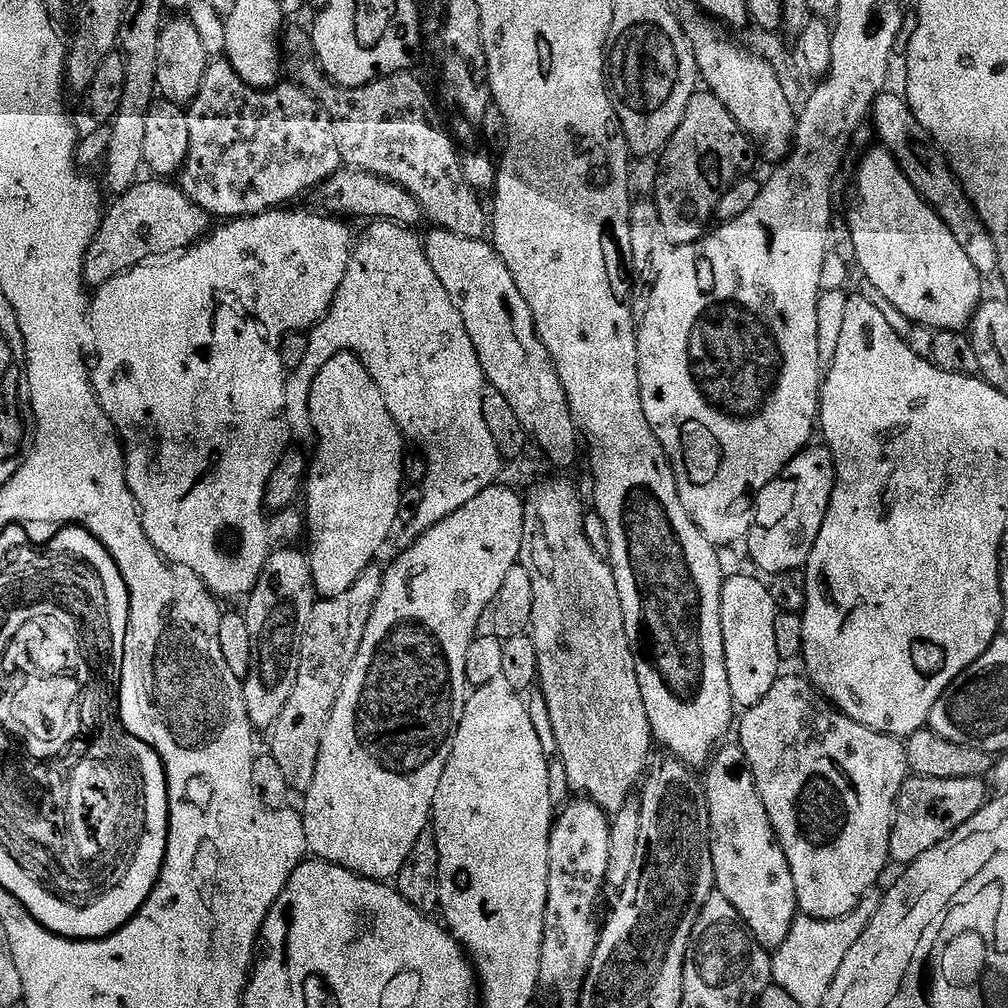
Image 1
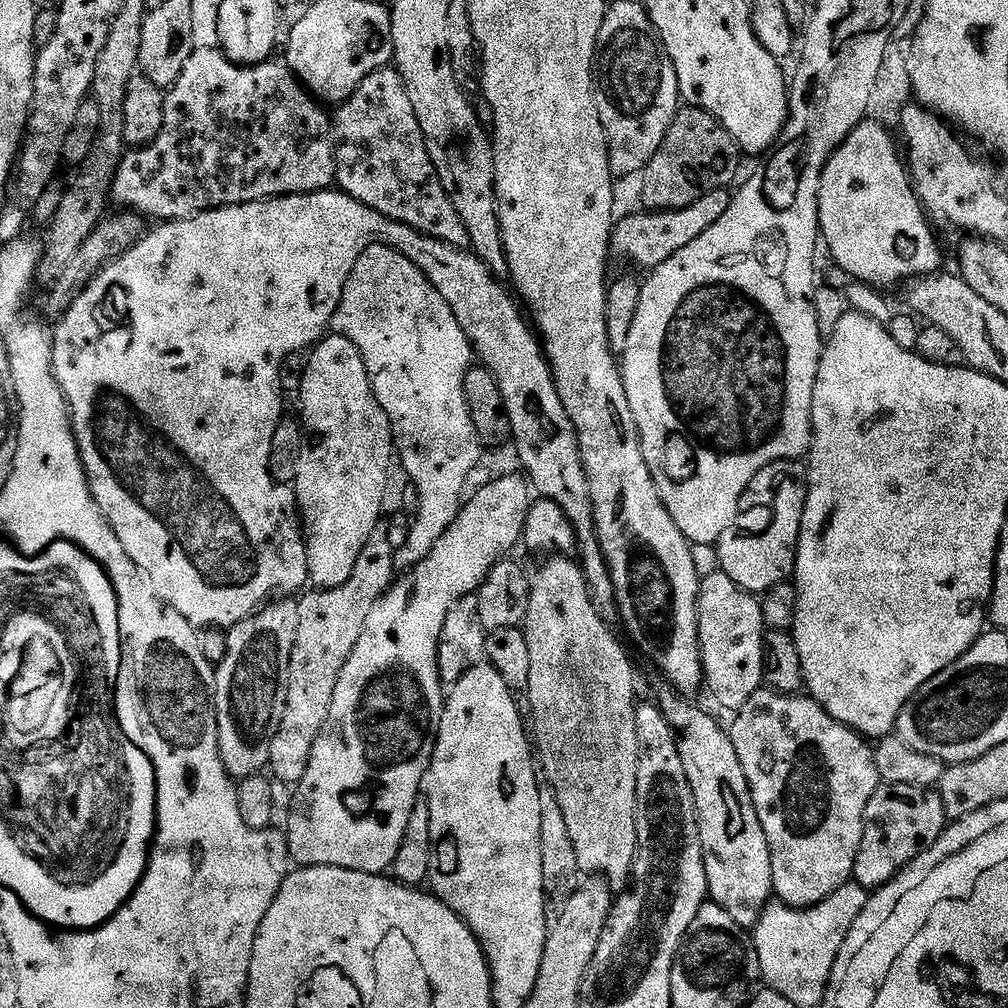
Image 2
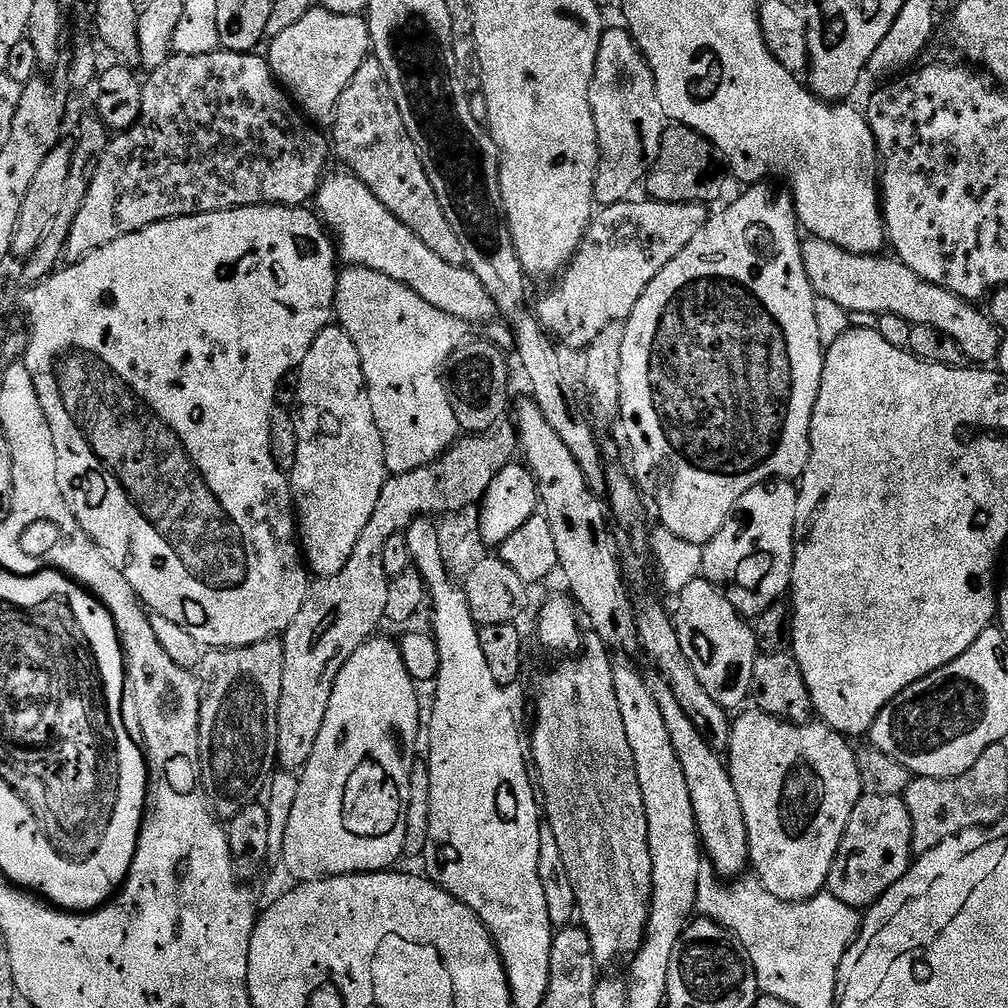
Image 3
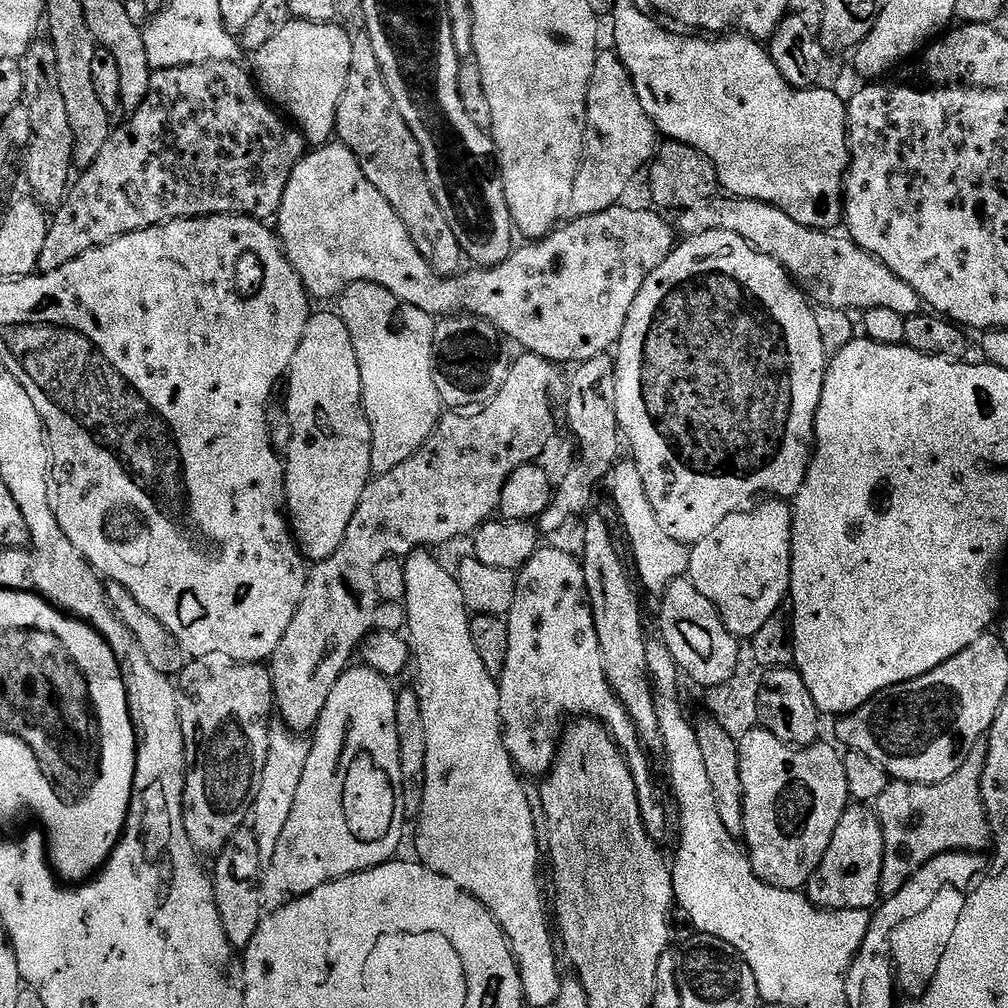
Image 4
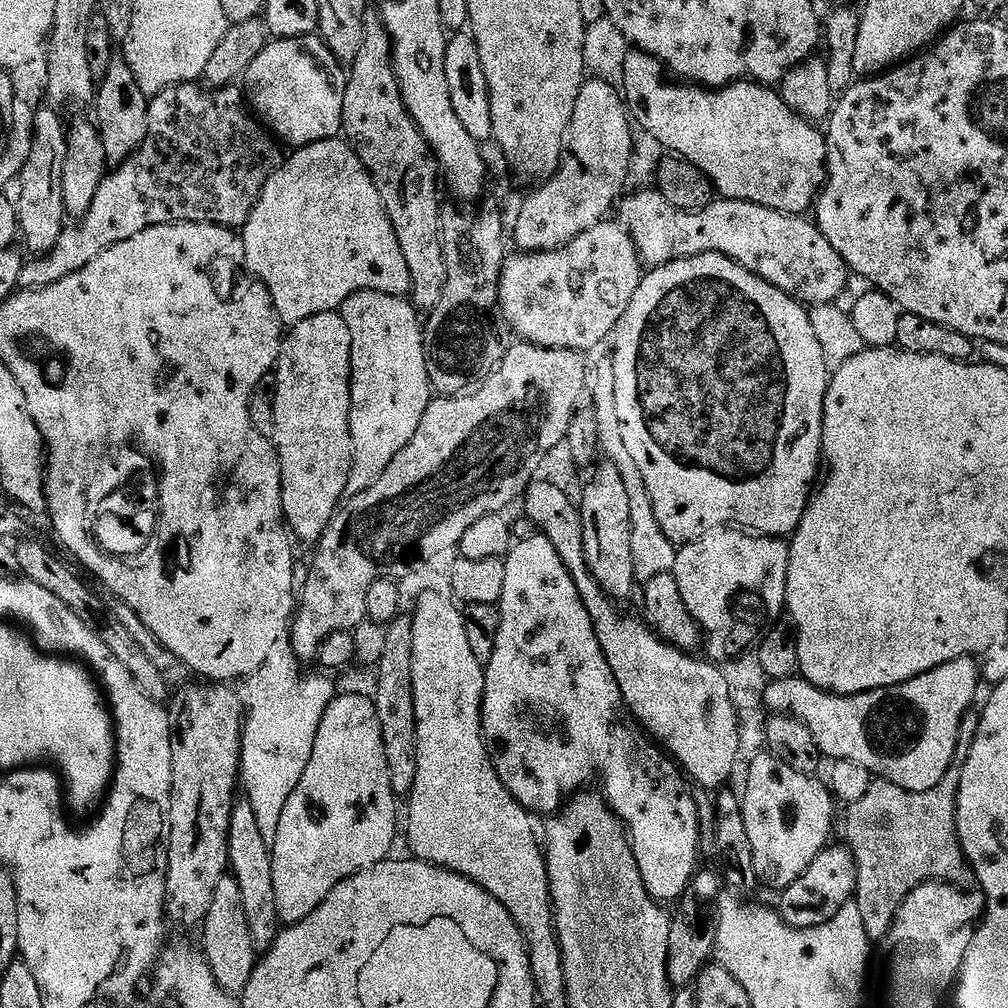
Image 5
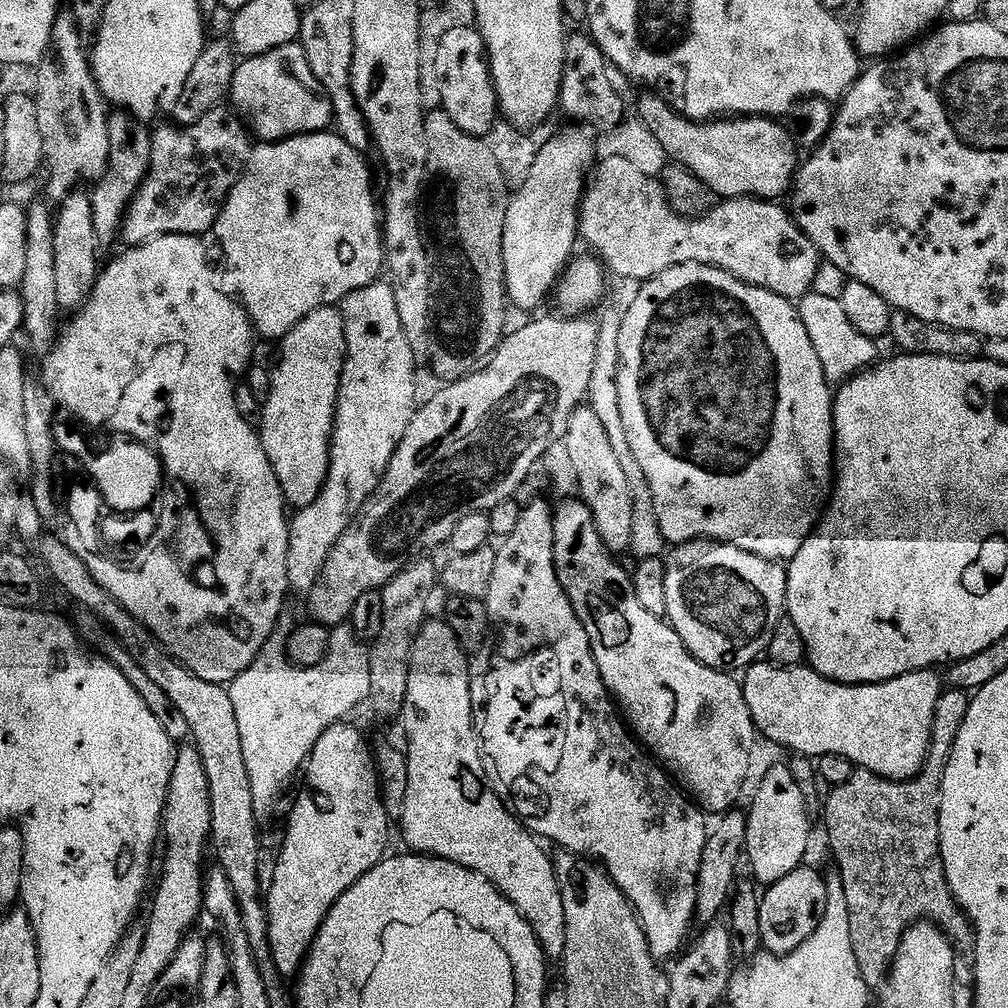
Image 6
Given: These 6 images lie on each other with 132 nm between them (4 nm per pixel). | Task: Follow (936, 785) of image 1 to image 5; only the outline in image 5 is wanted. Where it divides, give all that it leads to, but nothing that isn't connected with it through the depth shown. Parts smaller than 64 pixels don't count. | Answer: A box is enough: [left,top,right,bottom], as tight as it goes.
[779,846,856,928]

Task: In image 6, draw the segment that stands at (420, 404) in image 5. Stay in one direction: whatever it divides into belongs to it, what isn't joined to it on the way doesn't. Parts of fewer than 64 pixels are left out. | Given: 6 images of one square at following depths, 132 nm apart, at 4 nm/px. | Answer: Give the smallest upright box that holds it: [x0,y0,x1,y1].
[287,282,416,594]

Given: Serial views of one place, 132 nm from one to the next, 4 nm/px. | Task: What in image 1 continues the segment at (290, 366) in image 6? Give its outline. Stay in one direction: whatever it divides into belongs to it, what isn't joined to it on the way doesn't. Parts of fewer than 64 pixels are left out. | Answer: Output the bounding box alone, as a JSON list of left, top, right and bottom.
[302,352,406,600]

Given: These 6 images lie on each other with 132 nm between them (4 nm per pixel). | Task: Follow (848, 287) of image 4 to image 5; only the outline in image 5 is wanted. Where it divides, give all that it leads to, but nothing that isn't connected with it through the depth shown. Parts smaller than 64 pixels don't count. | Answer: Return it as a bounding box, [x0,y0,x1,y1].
[618,188,849,305]

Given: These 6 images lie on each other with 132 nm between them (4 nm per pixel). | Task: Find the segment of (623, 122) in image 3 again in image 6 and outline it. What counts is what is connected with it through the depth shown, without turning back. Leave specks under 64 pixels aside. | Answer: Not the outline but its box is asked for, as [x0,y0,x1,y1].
[502,126,597,312]

